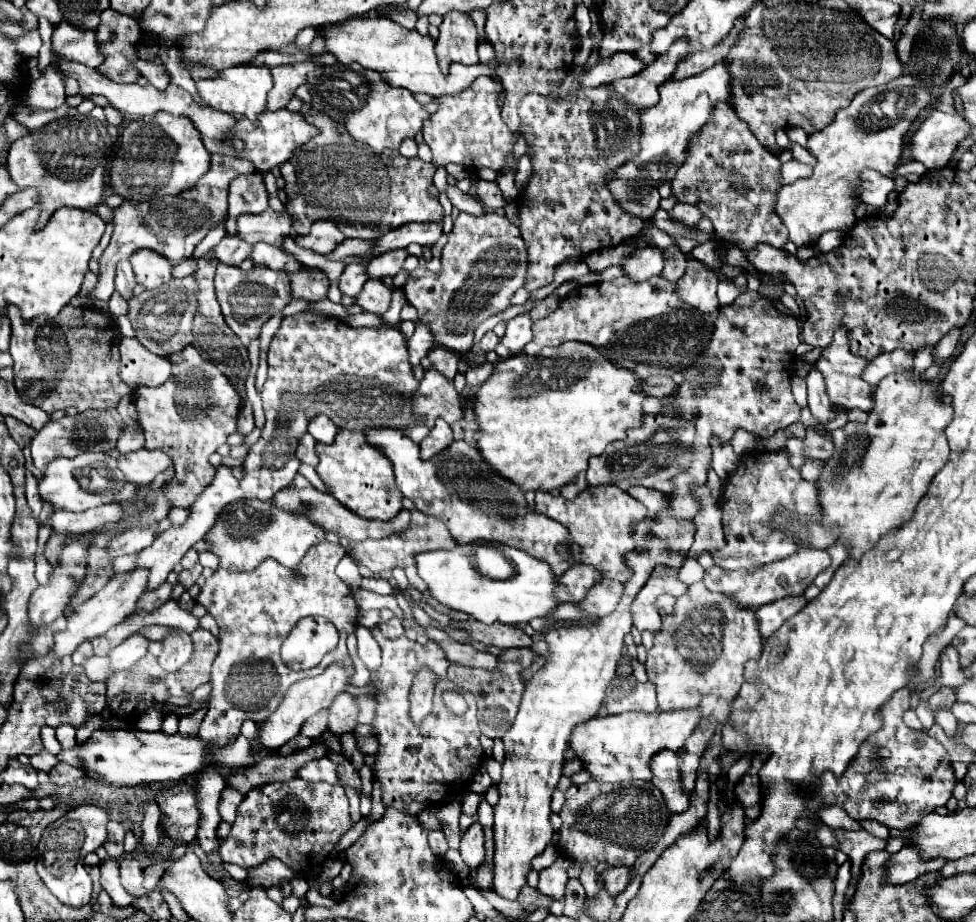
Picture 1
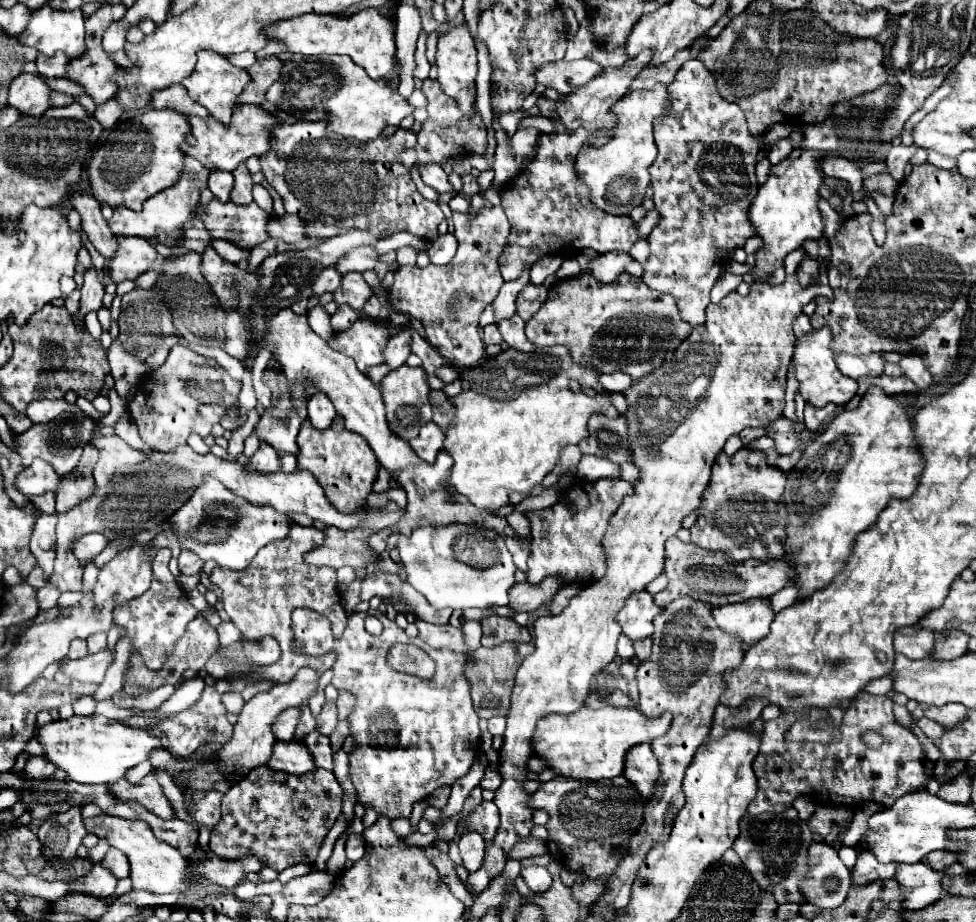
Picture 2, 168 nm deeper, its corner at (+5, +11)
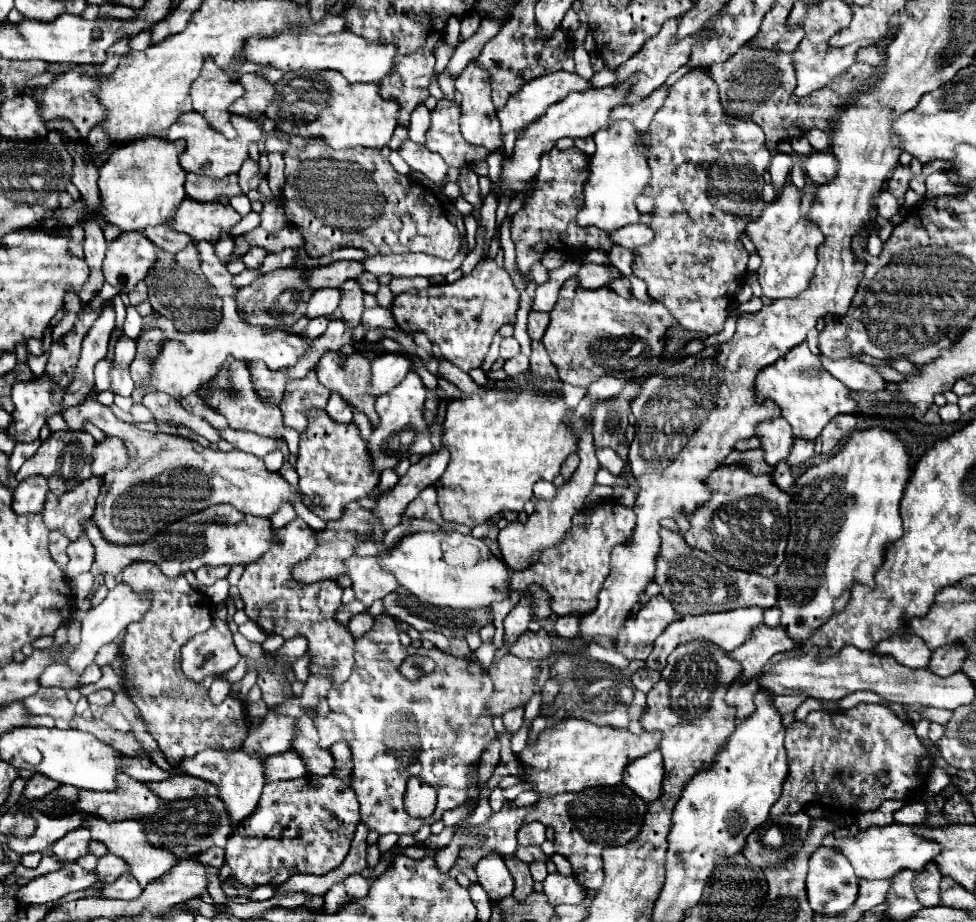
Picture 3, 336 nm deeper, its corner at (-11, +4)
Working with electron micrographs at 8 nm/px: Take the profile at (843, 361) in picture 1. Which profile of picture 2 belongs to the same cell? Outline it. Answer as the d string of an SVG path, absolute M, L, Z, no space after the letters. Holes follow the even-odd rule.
M824 326L820 330L814 330L810 336L804 336L800 340L796 340L794 358L792 358L790 364L794 368L794 376L796 376L798 384L800 384L798 392L804 398L806 404L812 404L816 408L822 408L822 406L826 406L830 402L836 404L836 406L844 406L856 396L858 384L856 384L856 380L848 380L844 374L838 372L838 368L834 364L834 354L830 350L830 336L820 336L820 334L830 334L830 328ZM812 344L814 344L814 350L812 350ZM822 344L826 346L824 350L822 350Z

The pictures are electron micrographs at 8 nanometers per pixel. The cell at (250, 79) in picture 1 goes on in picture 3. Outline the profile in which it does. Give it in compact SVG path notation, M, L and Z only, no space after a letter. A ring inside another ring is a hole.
M206 59L200 77L192 83L190 95L194 111L202 113L214 129L224 133L224 137L236 137L236 129L230 123L232 113L228 107L244 95L244 87L234 77L216 67L212 59Z

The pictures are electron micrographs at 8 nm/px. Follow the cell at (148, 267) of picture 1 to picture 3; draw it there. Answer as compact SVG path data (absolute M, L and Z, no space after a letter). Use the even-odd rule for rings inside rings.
M140 231L122 233L106 251L104 277L120 293L130 293L156 263L156 247Z

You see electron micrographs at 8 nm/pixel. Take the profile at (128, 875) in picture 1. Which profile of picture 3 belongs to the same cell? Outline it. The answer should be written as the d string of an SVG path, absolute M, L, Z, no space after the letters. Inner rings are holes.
M108 853L108 855L104 855L104 857L98 859L96 871L98 871L98 879L100 879L100 881L112 883L112 881L116 881L122 873L128 871L128 863L124 863L124 859Z

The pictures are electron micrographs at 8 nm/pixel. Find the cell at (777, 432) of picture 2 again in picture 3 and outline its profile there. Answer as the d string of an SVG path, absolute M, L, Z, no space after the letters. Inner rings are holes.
M770 419L762 421L756 429L756 435L762 439L762 449L766 453L766 463L776 465L780 461L786 461L790 455L790 449L794 445L792 439L792 427L784 419Z

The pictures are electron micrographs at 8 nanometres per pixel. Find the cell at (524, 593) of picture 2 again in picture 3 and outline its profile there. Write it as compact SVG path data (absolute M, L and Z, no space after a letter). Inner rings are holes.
M524 595L524 597L520 597L516 607L504 619L504 641L514 643L526 631L528 623L532 621L532 617L534 617L532 599Z

